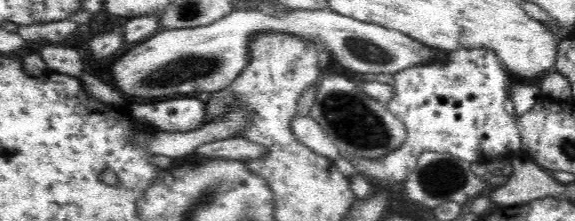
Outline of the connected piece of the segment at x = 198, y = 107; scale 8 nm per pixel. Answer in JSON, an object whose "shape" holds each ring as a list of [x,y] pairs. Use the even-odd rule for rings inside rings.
{"shape":[[[169,97],[154,103],[132,103],[122,107],[135,123],[148,125],[159,132],[193,131],[205,123],[205,102],[191,97]]]}

